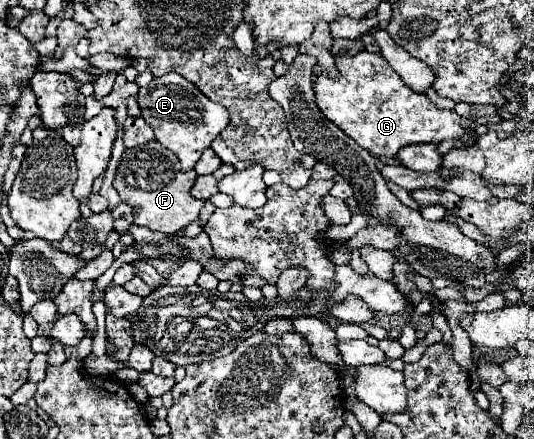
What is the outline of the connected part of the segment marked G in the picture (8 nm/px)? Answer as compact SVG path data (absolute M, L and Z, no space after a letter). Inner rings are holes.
M359 51L355 55L339 53L335 57L337 77L329 77L327 73L321 73L315 81L315 103L321 109L321 113L333 121L339 129L343 129L351 139L355 139L363 149L367 149L371 155L379 157L395 157L397 151L405 145L413 143L441 143L445 139L461 139L467 131L467 127L473 125L473 117L461 117L453 109L439 109L435 107L427 95L411 91L403 79L391 69L391 65L385 61L383 55Z

